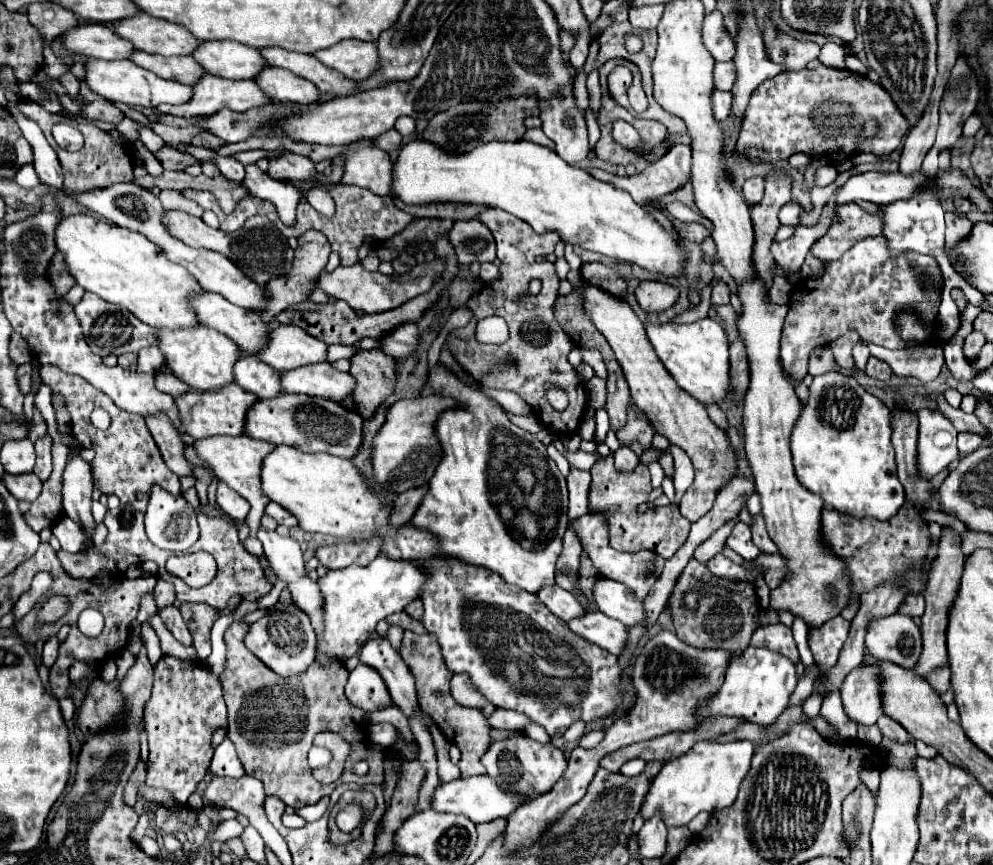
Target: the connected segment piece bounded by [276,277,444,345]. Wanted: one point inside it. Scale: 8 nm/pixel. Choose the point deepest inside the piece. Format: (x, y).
(340, 324)

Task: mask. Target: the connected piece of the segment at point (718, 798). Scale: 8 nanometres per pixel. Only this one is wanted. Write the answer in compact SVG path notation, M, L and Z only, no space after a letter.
M746 739L728 743L700 741L686 755L674 761L666 761L646 795L642 807L644 819L650 819L660 809L664 823L668 827L674 827L674 825L688 825L690 819L696 817L700 811L730 807L740 791L740 783L750 771L752 753L754 745Z

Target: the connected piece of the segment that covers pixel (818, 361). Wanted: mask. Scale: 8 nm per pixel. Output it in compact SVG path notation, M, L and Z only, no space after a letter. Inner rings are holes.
M818 347L816 351L810 353L810 369L808 369L808 373L812 377L816 377L816 375L822 375L822 373L828 373L828 371L836 371L844 375L853 376L860 370L856 366L851 369L843 369L837 366L834 363L834 357L832 357L830 347Z

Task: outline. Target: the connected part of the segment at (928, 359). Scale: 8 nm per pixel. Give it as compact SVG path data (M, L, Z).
M870 343L868 347L870 353L878 359L884 359L896 375L914 375L920 381L932 381L934 377L938 377L940 367L944 365L940 345L918 345L902 351L890 351L874 343Z

